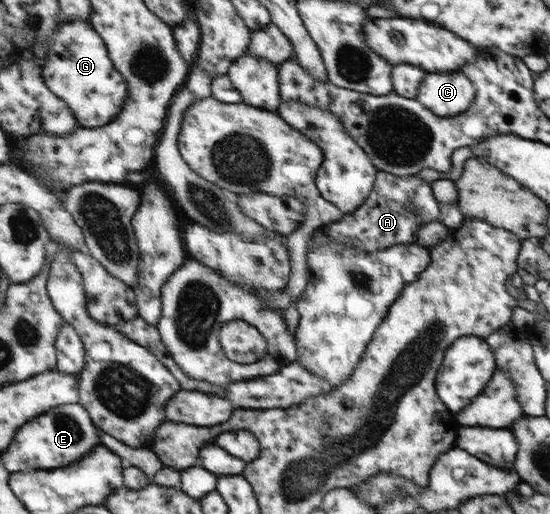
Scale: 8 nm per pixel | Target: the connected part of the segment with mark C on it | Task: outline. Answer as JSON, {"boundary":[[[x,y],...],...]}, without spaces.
{"boundary":[[[463,72],[428,73],[418,87],[416,101],[435,115],[453,118],[468,111],[478,97],[478,89]]]}

